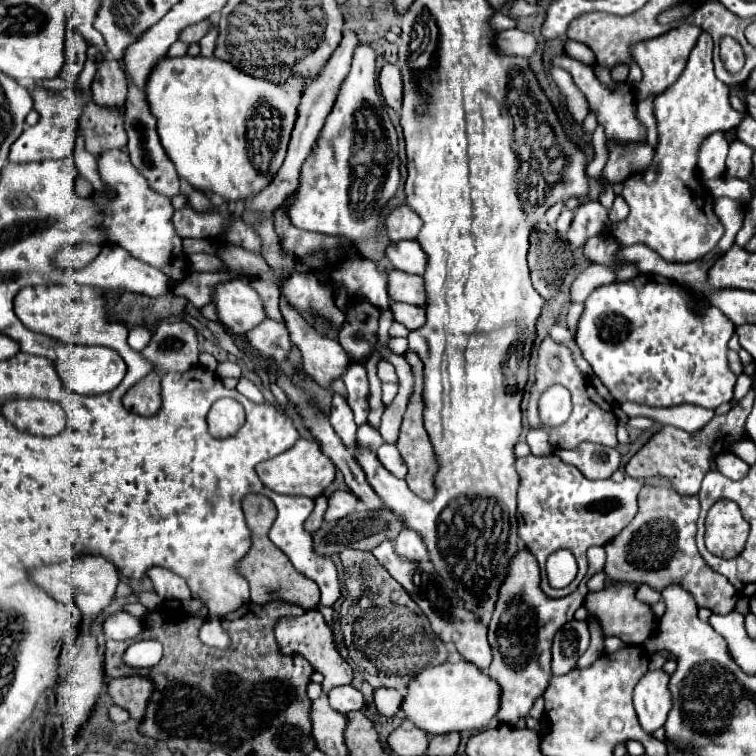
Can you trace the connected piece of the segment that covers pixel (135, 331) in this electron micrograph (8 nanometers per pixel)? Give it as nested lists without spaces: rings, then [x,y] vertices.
[[[135,326],[135,328],[131,328],[131,332],[129,332],[129,346],[131,346],[133,350],[141,352],[141,350],[151,342],[151,336],[153,336],[153,332],[151,332],[149,328],[145,328],[145,326]]]

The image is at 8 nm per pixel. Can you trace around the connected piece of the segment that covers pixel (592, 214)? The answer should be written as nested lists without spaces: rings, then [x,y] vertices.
[[[587,202],[575,210],[575,218],[567,232],[567,240],[573,248],[581,248],[589,238],[609,230],[609,226],[611,222],[607,210],[597,202]]]

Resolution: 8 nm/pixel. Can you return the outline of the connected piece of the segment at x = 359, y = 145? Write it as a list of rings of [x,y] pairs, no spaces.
[[[365,42],[357,44],[355,54],[353,54],[351,72],[341,84],[337,102],[325,120],[325,126],[321,130],[321,136],[317,138],[313,152],[307,156],[307,160],[301,166],[295,198],[287,198],[279,206],[287,212],[291,224],[301,230],[341,236],[357,244],[363,238],[377,236],[381,210],[397,194],[399,180],[401,180],[399,154],[397,154],[399,138],[397,138],[395,126],[389,120],[387,106],[381,100],[381,94],[377,88],[377,64],[375,62],[377,62],[377,52],[371,48],[371,44],[365,44]]]

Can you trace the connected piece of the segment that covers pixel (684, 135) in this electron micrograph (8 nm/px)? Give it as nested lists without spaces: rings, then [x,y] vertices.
[[[703,32],[691,50],[691,56],[687,60],[687,68],[679,76],[679,80],[667,88],[667,92],[659,94],[653,100],[653,110],[655,110],[655,120],[657,120],[657,146],[655,146],[655,156],[653,162],[637,174],[631,174],[623,182],[623,198],[631,208],[631,214],[627,220],[613,224],[613,238],[621,246],[633,246],[633,244],[645,244],[653,248],[659,256],[671,262],[693,262],[705,256],[709,250],[715,248],[715,244],[721,240],[725,228],[721,228],[721,222],[717,220],[713,212],[713,196],[707,192],[707,188],[701,184],[699,168],[697,168],[697,152],[701,142],[717,132],[717,130],[733,130],[743,114],[733,110],[729,104],[729,88],[717,80],[713,72],[713,40],[707,32]]]

